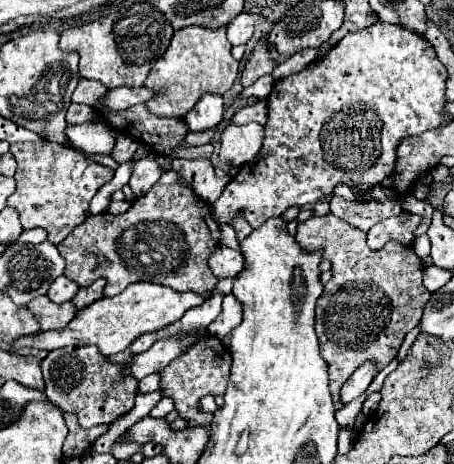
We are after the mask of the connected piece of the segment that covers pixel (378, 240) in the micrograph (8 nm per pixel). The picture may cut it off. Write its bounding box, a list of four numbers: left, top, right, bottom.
[368,212,422,250]

